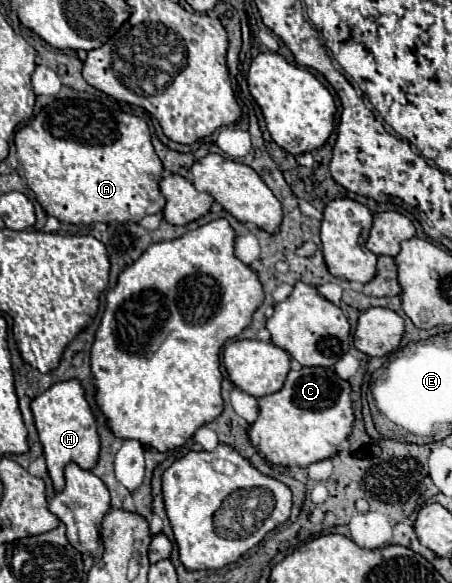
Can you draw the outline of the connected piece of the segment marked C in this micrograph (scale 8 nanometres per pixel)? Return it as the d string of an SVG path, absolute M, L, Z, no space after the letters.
M300 368L290 370L286 376L286 382L282 390L258 398L258 418L254 424L250 424L248 438L250 444L264 454L268 464L274 466L300 466L306 468L312 462L330 458L336 454L336 446L348 438L352 432L354 422L354 410L350 400L350 384L346 380L340 380L334 372L328 368Z

